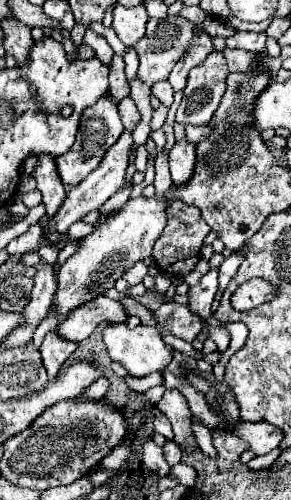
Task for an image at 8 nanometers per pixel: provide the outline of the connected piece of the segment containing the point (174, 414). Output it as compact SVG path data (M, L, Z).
M177 388L165 390L157 408L171 420L173 432L175 432L175 442L185 444L185 448L191 452L195 446L195 434L191 430L191 412L185 402L185 396Z

